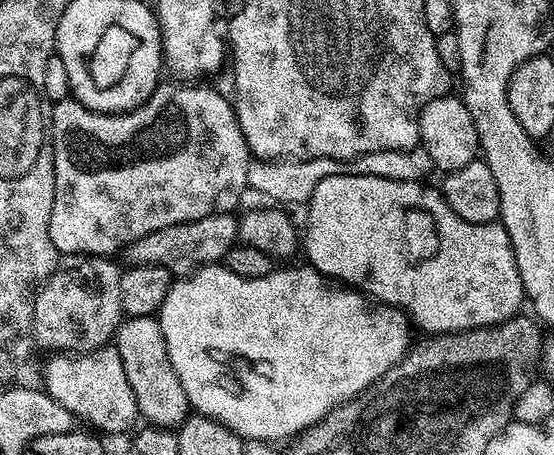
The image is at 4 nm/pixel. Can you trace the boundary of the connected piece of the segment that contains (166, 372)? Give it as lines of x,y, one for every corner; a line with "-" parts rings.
157,317
126,318
118,327
118,333
114,335
112,342
120,352
124,376
128,376
128,384
132,384
132,396
136,396
139,415
143,419
147,418
150,421
147,423
154,428
181,426
192,407
180,384
180,376
176,376
176,368
172,368
164,332

